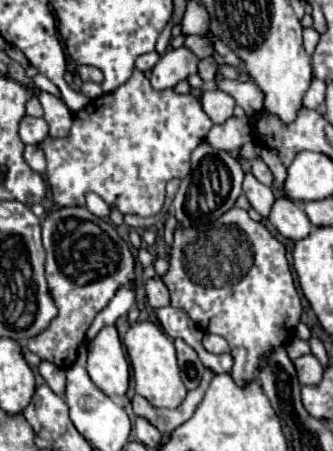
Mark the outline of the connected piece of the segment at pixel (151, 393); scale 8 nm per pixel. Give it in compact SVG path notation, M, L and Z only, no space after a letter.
M144 321L128 329L128 333L124 335L124 345L130 357L130 365L134 369L136 393L142 395L152 407L176 409L186 397L186 387L180 379L180 369L176 363L176 349L172 339L164 335L164 331L156 323Z

